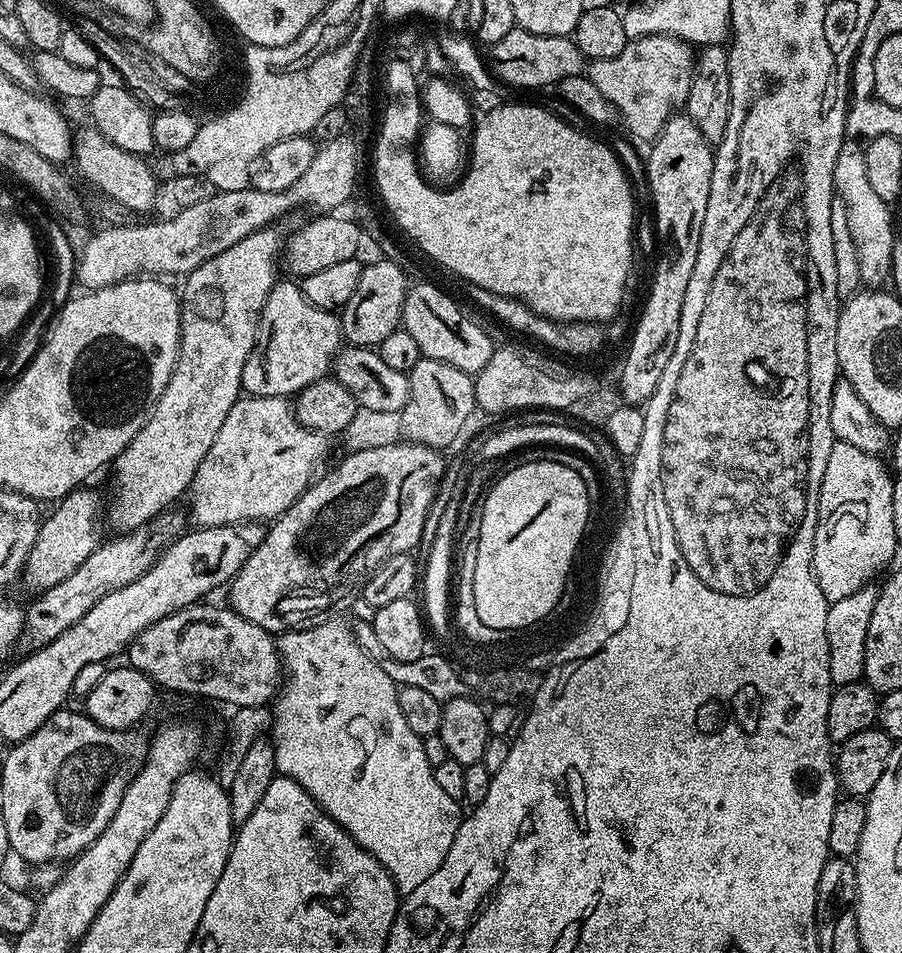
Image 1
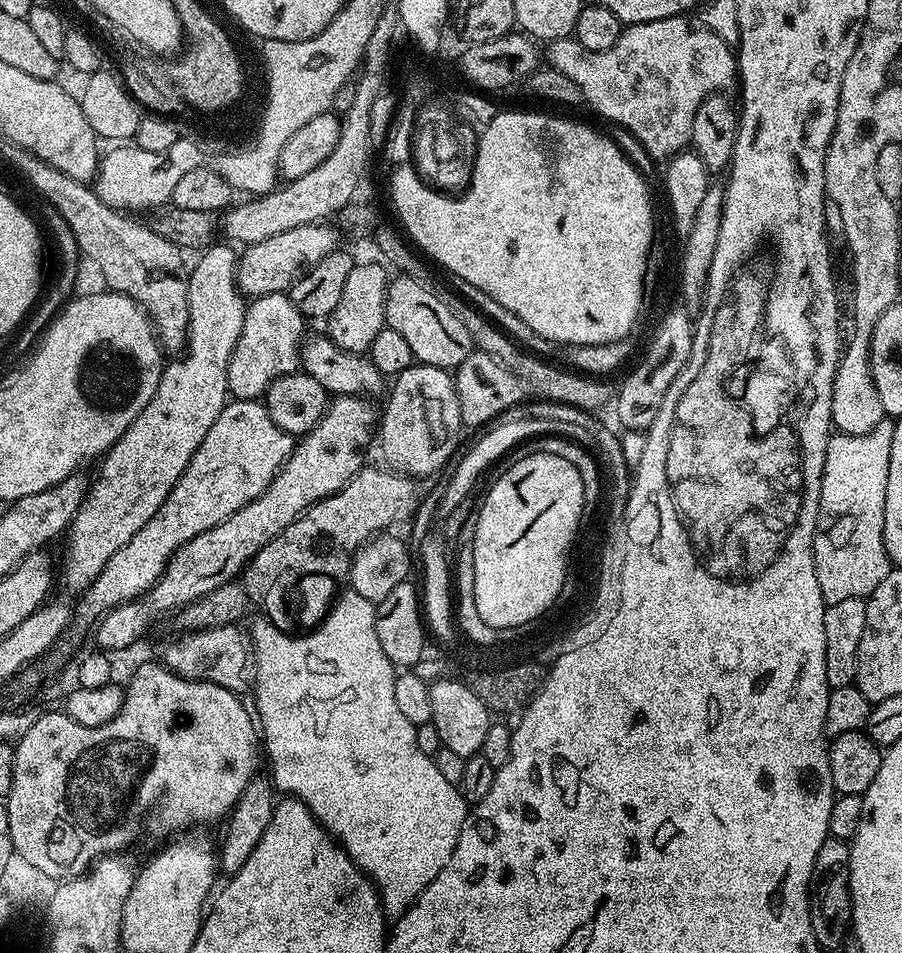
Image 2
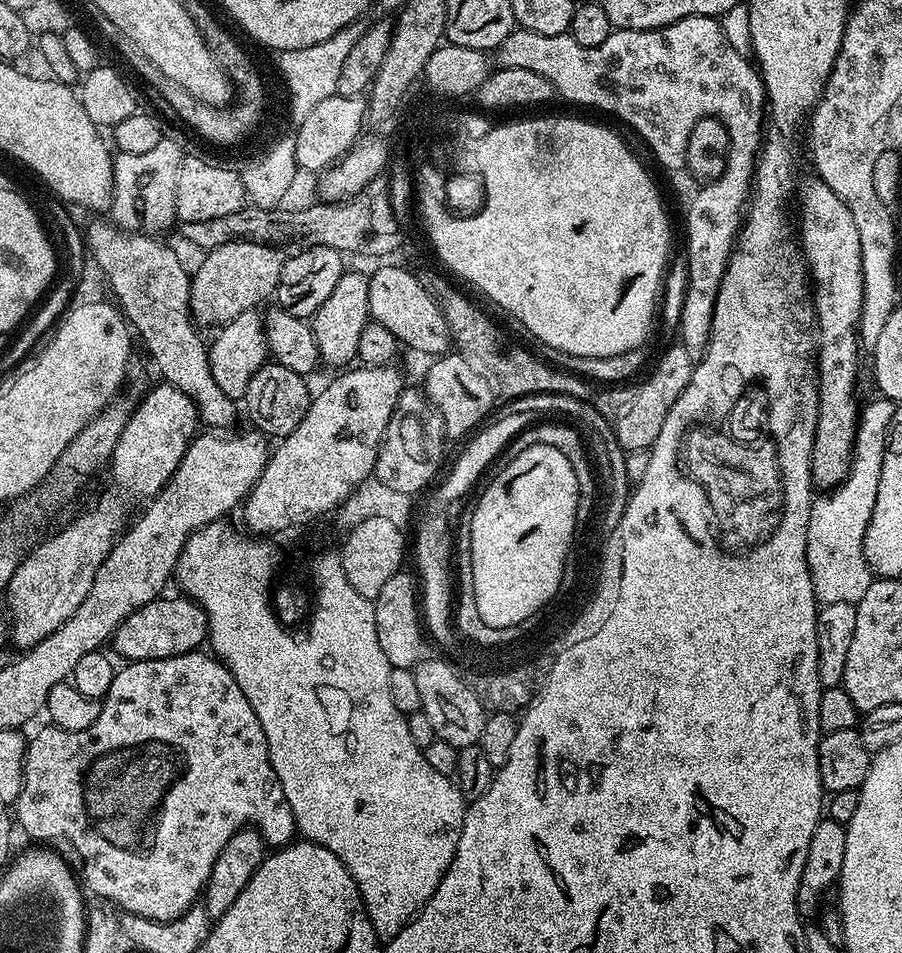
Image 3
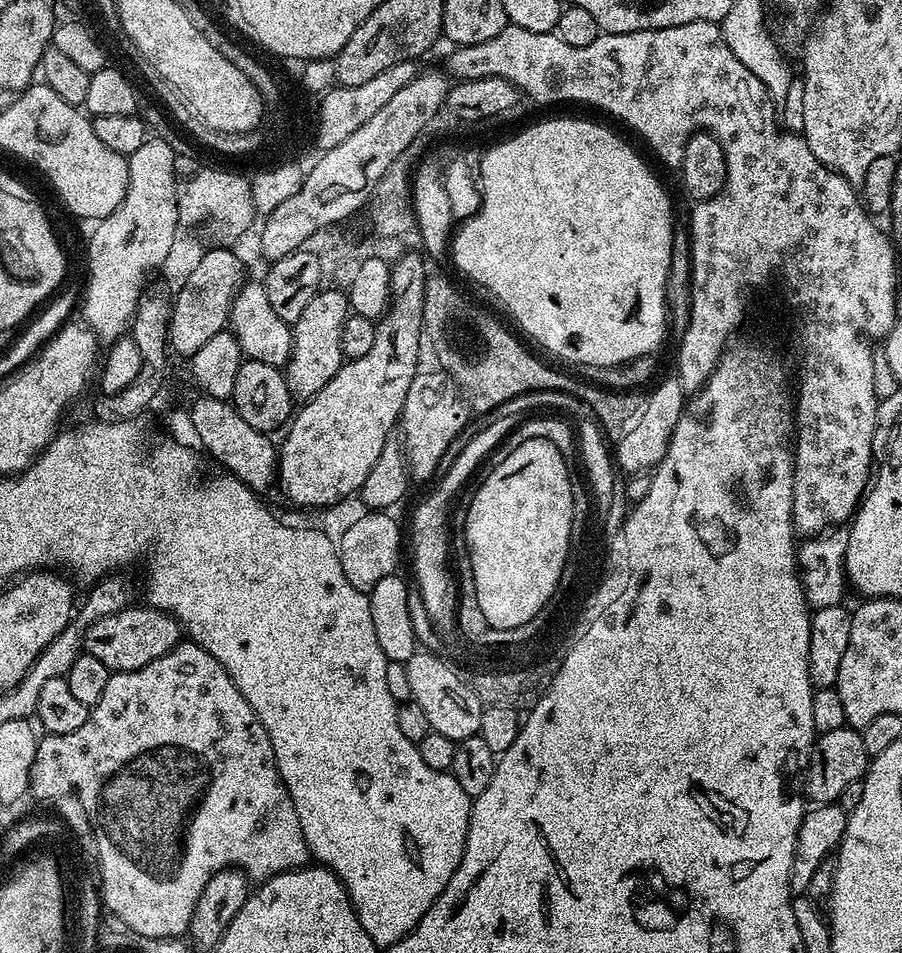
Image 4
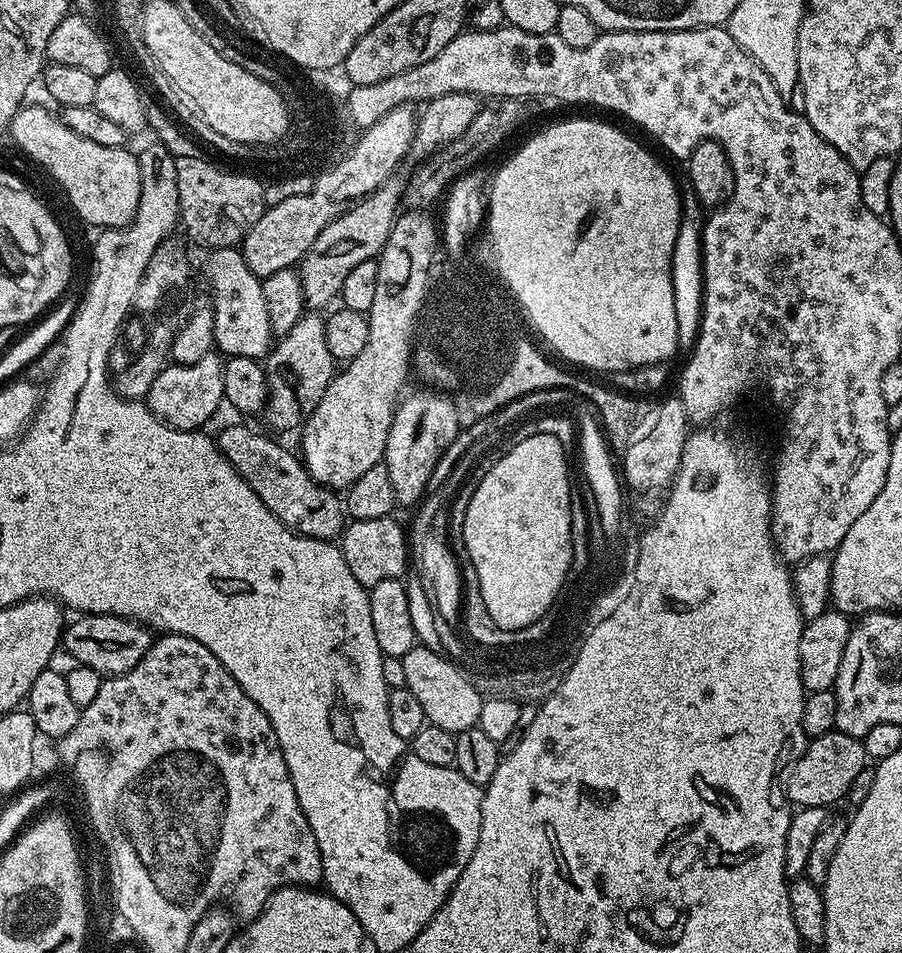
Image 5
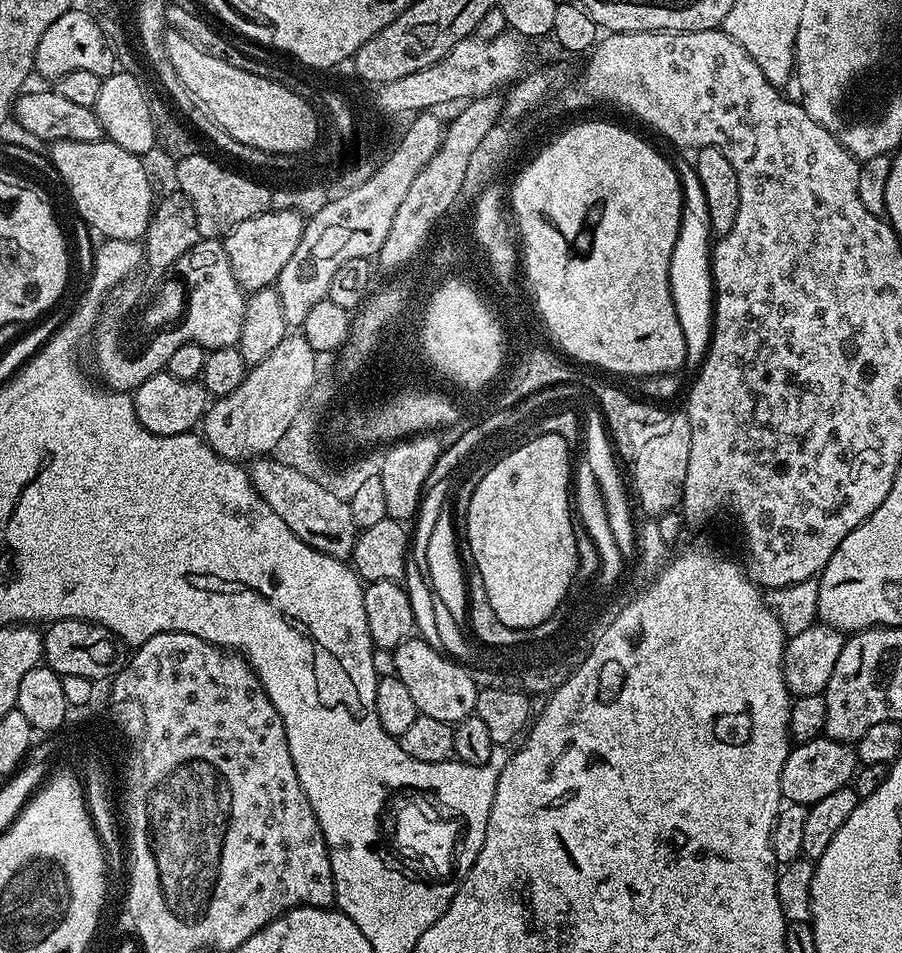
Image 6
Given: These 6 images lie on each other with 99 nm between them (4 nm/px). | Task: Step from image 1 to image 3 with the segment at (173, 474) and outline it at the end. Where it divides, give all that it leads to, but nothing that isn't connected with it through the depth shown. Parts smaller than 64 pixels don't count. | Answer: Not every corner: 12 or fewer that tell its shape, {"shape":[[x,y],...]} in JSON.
{"shape":[[139,397],[104,493],[41,539],[6,589],[11,647],[82,606],[132,507],[197,435],[192,397]]}

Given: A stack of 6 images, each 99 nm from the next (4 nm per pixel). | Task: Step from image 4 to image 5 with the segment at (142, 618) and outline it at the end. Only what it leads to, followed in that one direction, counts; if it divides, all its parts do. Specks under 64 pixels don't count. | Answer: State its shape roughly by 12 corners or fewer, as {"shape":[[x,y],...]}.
{"shape":[[80,614],[63,651],[105,678],[138,666],[153,629]]}

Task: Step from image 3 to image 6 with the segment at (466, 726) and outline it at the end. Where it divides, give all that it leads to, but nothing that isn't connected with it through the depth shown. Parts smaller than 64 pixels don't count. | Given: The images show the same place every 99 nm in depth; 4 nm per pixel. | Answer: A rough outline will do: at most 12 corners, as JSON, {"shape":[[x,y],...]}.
{"shape":[[435,643],[395,648],[420,715],[455,726],[476,711],[477,677]]}

